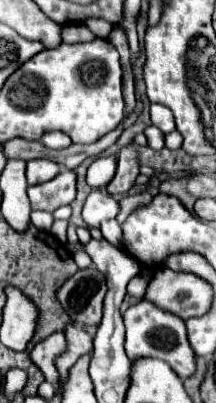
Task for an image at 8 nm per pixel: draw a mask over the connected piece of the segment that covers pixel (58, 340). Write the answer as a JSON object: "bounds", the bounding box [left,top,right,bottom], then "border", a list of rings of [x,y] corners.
{"bounds":[31,333,67,383],"border":[[[53,333],[49,339],[43,339],[41,343],[35,345],[35,349],[31,351],[31,359],[33,363],[43,371],[45,381],[49,383],[57,383],[57,365],[55,359],[61,357],[65,353],[67,345],[65,345],[65,335],[63,333]]]}

